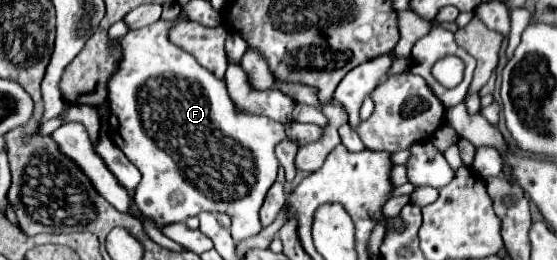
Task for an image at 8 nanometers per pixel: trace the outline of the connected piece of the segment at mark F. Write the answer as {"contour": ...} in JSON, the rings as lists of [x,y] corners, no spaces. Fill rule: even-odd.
{"contour":[[[159,19],[121,39],[123,61],[111,79],[111,119],[107,133],[141,173],[133,199],[149,221],[157,227],[165,227],[203,211],[219,211],[231,217],[233,239],[243,241],[261,231],[259,209],[267,189],[277,179],[279,161],[275,157],[275,145],[285,139],[285,125],[267,117],[237,113],[227,97],[225,81],[217,79],[211,71],[203,69],[193,55],[171,43],[167,37],[167,23],[169,21]]]}

